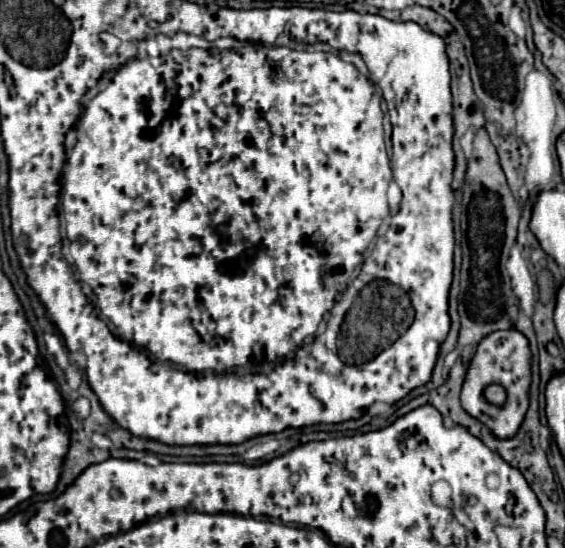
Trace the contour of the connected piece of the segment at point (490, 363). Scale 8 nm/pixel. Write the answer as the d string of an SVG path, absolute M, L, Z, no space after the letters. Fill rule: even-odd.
M508 329L508 331L494 331L488 337L484 337L476 349L476 355L468 365L460 394L462 407L472 417L484 421L492 429L492 433L496 433L496 437L512 437L512 433L516 433L516 429L524 419L524 413L528 409L528 389L532 381L530 357L532 353L528 339L520 331ZM497 359L510 359L510 377L506 383L501 383L505 379L506 363L503 361L497 363ZM493 383L502 385L508 393L504 407L494 407L484 399L484 388Z

